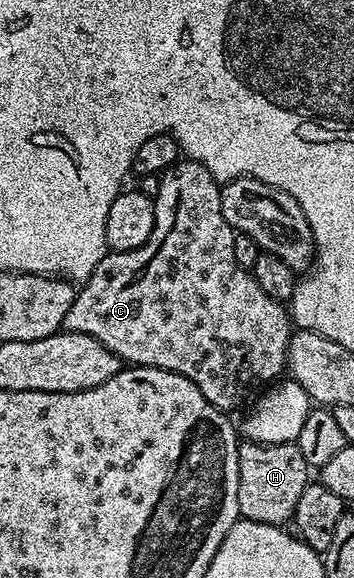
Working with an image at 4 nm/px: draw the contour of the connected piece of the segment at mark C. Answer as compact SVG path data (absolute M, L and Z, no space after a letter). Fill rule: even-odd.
M182 157L167 168L161 175L159 193L153 197L153 204L155 229L151 229L151 237L139 249L109 251L95 265L95 273L80 284L73 296L64 330L95 337L95 341L107 345L126 364L158 367L187 377L211 405L226 413L232 412L232 407L239 406L241 399L272 384L278 378L276 375L286 370L290 312L267 297L252 274L235 261L235 232L223 217L221 187L202 163Z

